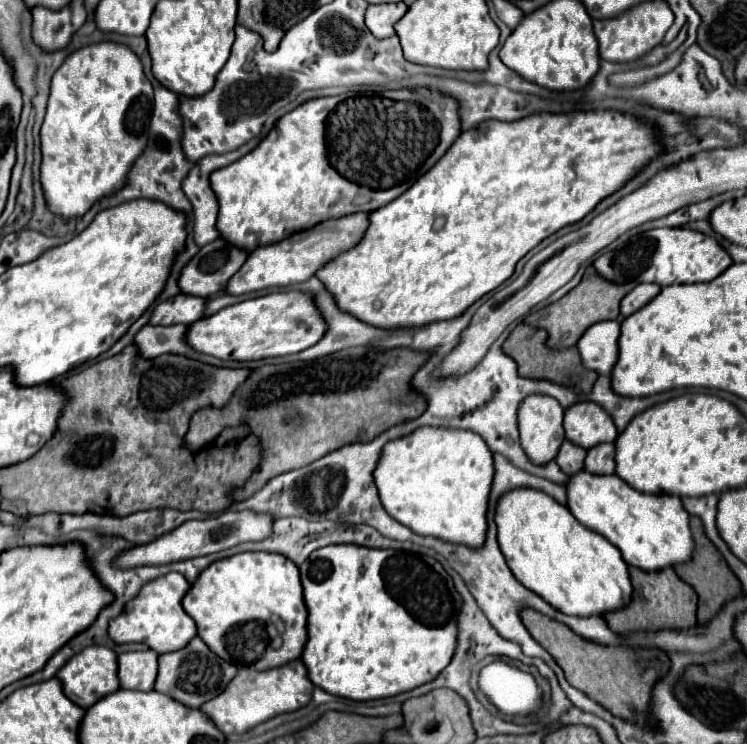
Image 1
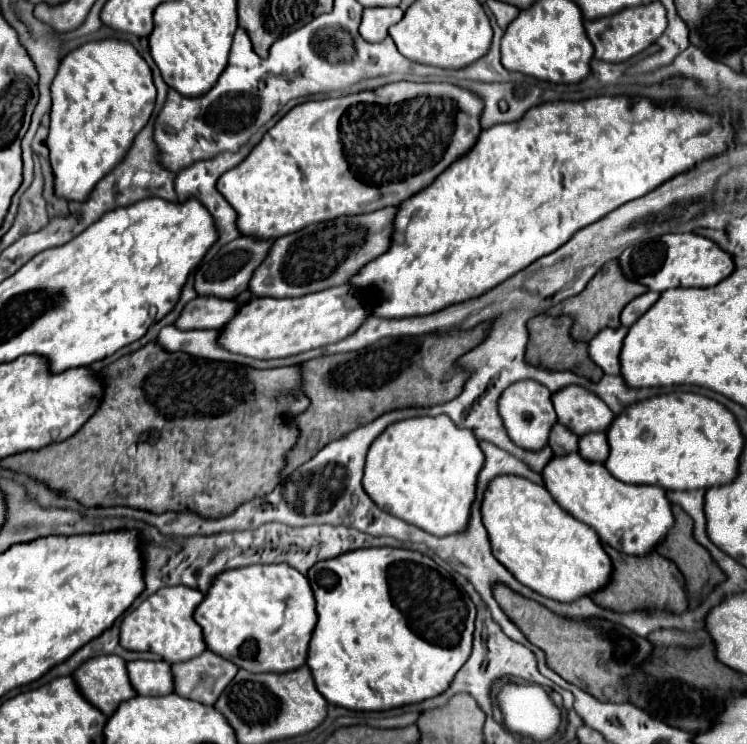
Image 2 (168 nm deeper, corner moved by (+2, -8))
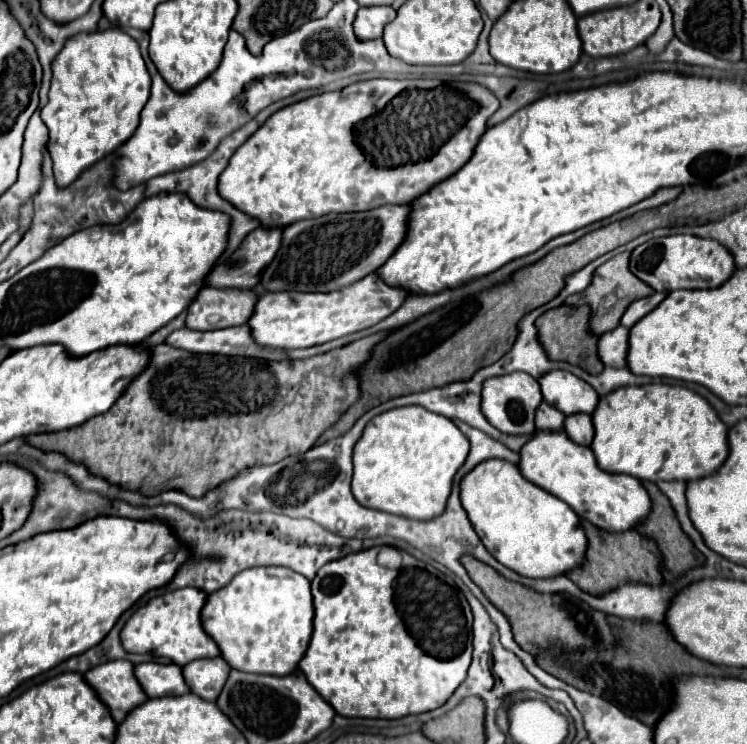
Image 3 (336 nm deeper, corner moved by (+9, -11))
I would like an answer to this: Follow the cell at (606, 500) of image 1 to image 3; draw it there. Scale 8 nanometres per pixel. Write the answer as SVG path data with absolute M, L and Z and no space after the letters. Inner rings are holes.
M536 432L534 438L520 450L518 468L526 480L564 500L578 516L606 532L626 532L636 528L652 510L650 496L640 480L602 472L592 450L574 444L564 432Z

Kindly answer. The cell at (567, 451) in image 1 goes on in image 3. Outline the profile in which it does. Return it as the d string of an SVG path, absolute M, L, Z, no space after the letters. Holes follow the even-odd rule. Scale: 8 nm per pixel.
M546 402L540 404L536 412L536 430L548 430L548 432L558 432L564 428L564 418L562 412L556 408L550 408Z

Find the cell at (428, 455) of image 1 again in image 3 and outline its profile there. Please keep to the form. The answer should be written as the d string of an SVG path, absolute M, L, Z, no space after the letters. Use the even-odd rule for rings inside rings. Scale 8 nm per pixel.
M404 406L388 410L368 422L362 438L354 446L352 494L362 506L372 510L382 510L412 520L432 520L446 510L452 492L452 480L458 468L466 462L468 452L470 452L468 438L446 416L432 414L422 406Z

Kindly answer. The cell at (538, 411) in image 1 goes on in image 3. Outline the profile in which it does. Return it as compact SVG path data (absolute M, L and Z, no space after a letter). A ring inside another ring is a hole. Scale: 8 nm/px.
M506 374L500 378L490 378L484 382L482 388L482 412L488 422L504 434L510 436L532 436L534 434L534 416L538 406L542 404L542 392L538 380L530 374Z

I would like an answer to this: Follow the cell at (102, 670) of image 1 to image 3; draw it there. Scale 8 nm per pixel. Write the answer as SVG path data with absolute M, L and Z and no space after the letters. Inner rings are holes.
M128 660L98 664L84 674L84 680L108 706L116 724L120 724L132 708L148 700L134 676L134 664Z

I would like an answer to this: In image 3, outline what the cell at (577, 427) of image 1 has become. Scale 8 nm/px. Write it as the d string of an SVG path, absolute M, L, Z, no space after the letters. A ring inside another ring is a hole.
M562 370L548 372L542 380L538 380L542 386L544 400L560 410L564 416L572 414L594 414L600 398L586 384L584 380L578 380L578 376Z

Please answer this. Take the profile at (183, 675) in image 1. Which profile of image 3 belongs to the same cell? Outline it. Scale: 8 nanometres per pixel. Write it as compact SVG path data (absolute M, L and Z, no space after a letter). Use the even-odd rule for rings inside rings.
M202 658L186 664L182 668L184 680L192 694L214 702L228 678L230 666L224 662L224 658Z

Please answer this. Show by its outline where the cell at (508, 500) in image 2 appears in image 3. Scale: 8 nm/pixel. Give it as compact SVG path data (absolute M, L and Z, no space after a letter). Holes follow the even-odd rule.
M504 460L478 464L460 484L460 500L486 550L506 568L534 580L566 576L586 556L580 518L556 496L530 484L518 466Z

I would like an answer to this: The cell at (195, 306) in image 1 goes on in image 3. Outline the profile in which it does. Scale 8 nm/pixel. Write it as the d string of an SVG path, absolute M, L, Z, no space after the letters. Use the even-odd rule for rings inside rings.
M202 288L188 308L186 326L190 330L218 330L242 326L254 310L256 294L246 290Z

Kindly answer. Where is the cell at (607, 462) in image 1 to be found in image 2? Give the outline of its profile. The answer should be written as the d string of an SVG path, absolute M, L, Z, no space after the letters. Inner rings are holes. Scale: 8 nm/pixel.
M585 433L585 437L579 437L579 453L587 461L599 461L605 463L609 455L609 445L605 433Z

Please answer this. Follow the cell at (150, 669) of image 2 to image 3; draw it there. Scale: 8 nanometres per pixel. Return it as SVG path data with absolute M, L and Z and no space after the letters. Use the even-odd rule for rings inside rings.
M136 664L134 676L142 684L142 690L148 698L182 696L188 692L188 686L182 678L182 668L176 664Z

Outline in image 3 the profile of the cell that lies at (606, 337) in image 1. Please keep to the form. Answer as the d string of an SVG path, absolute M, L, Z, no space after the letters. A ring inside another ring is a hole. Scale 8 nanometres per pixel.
M614 328L600 336L598 340L598 356L604 366L624 368L628 352L628 328Z

